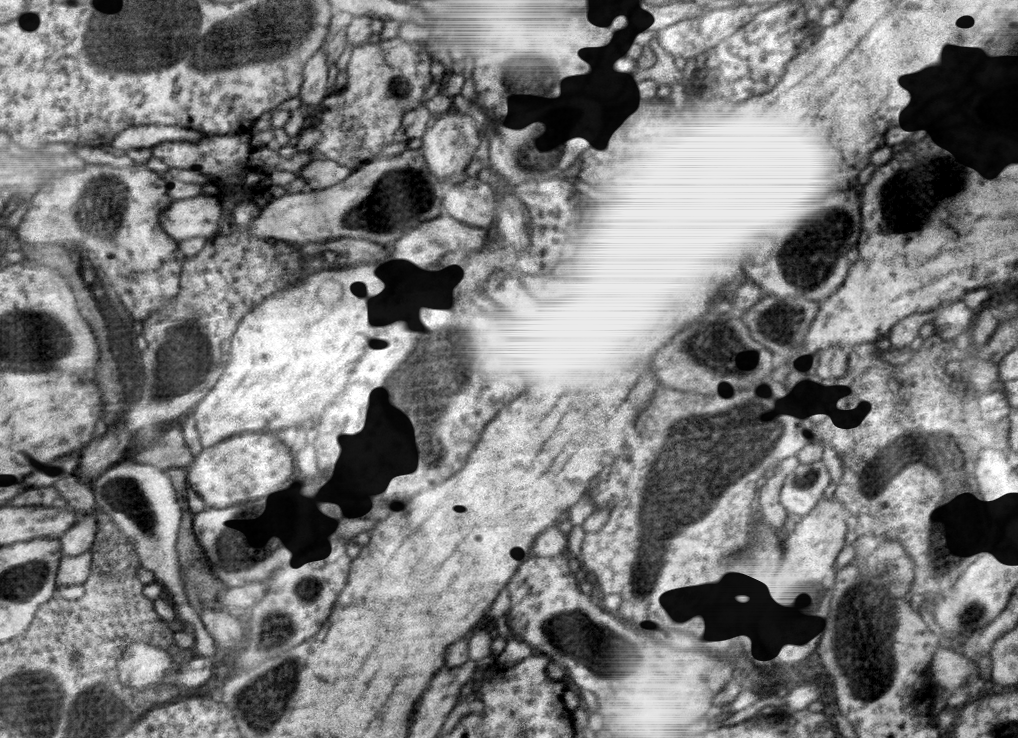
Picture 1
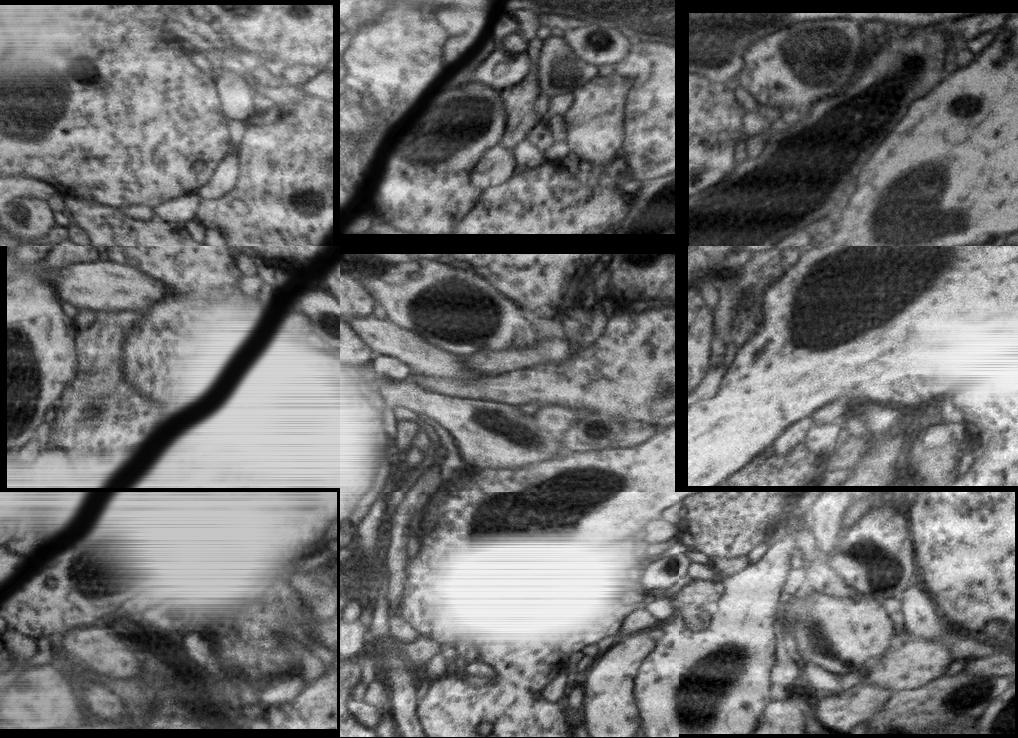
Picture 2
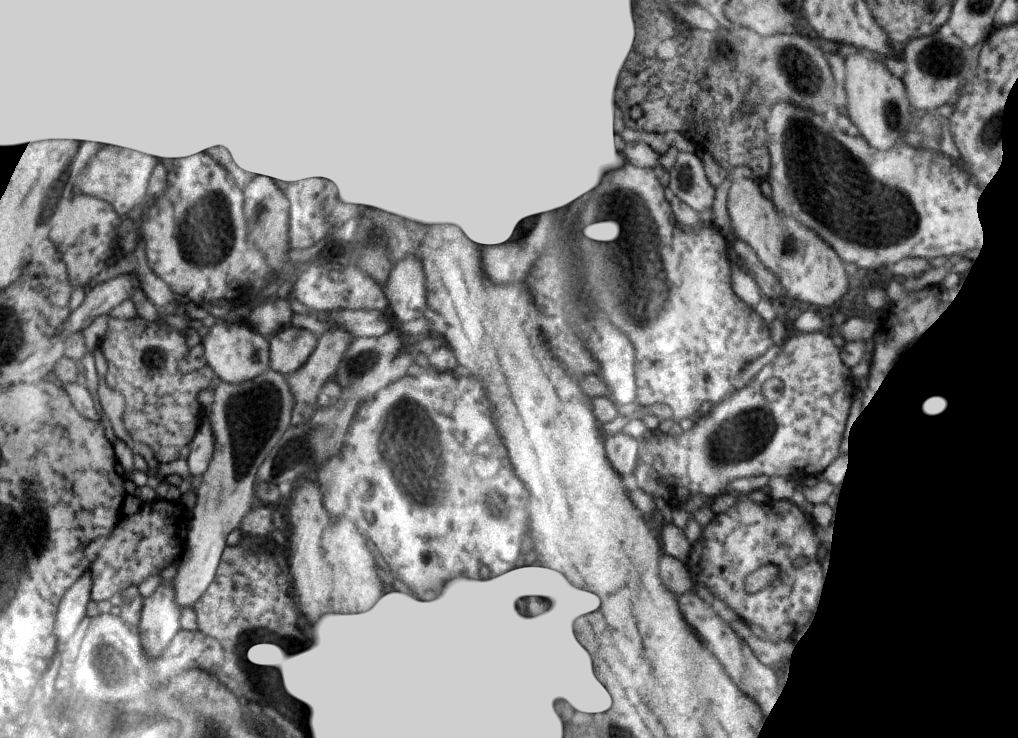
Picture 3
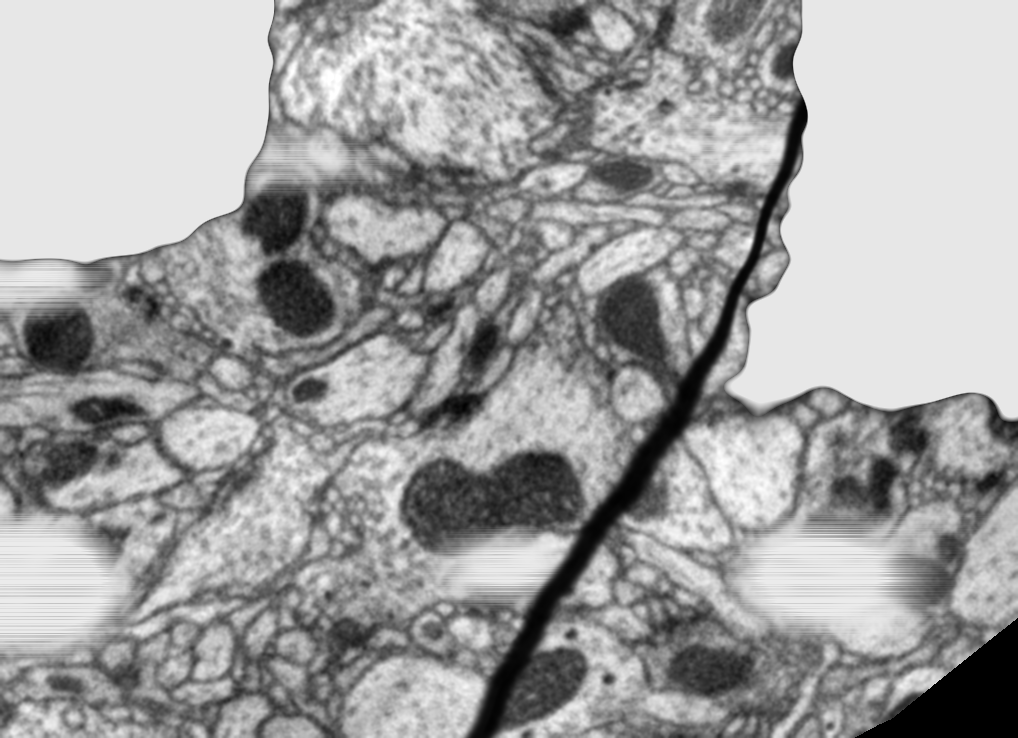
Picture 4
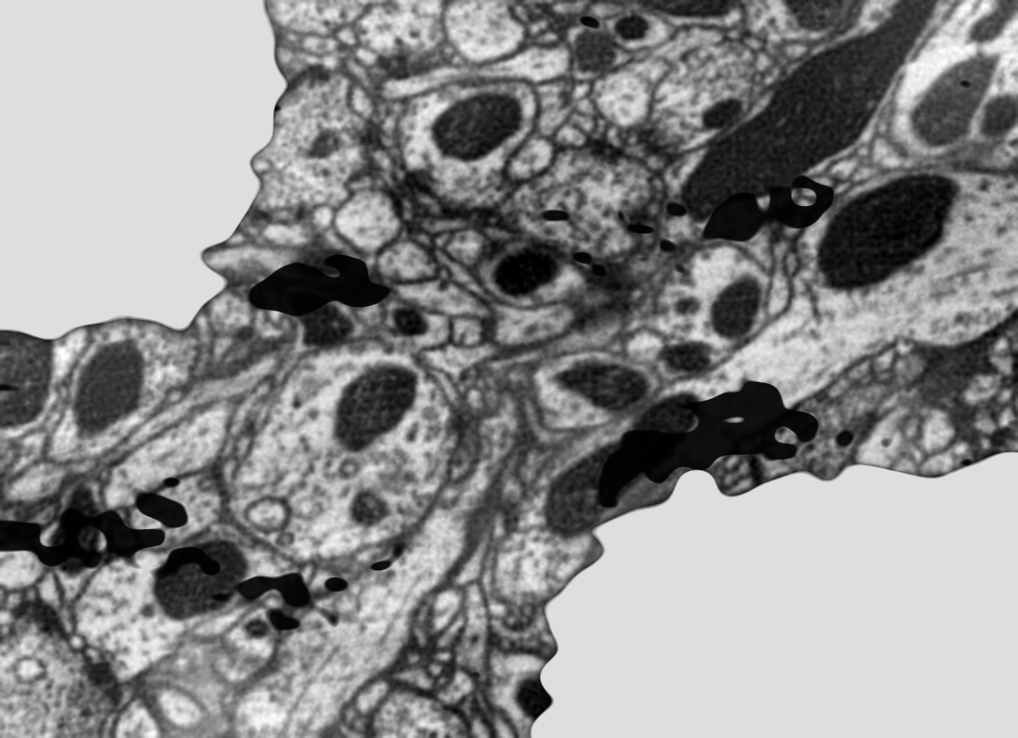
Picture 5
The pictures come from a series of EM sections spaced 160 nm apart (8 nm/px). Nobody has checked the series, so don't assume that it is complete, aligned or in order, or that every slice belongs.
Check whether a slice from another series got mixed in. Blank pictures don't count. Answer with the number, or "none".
4

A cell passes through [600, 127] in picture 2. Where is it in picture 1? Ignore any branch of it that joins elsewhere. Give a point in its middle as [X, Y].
[689, 38]

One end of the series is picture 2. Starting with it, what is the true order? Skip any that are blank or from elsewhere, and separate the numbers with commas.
2, 5, 3, 1

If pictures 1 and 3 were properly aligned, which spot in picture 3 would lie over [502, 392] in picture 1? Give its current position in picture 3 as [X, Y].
[469, 407]

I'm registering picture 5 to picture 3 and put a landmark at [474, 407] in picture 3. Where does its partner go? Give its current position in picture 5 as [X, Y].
[436, 446]

